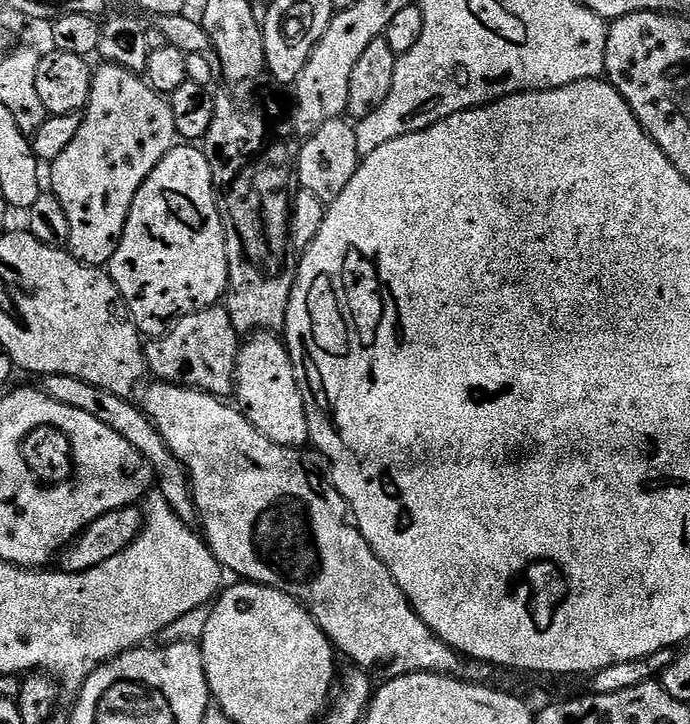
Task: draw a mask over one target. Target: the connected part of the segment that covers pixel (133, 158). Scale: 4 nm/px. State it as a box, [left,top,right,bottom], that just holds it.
[51,63,177,266]

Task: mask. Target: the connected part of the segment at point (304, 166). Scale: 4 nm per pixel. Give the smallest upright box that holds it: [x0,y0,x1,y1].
[296,119,362,206]

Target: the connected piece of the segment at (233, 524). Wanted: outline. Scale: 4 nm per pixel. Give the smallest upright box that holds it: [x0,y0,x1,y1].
[134,383,494,684]

